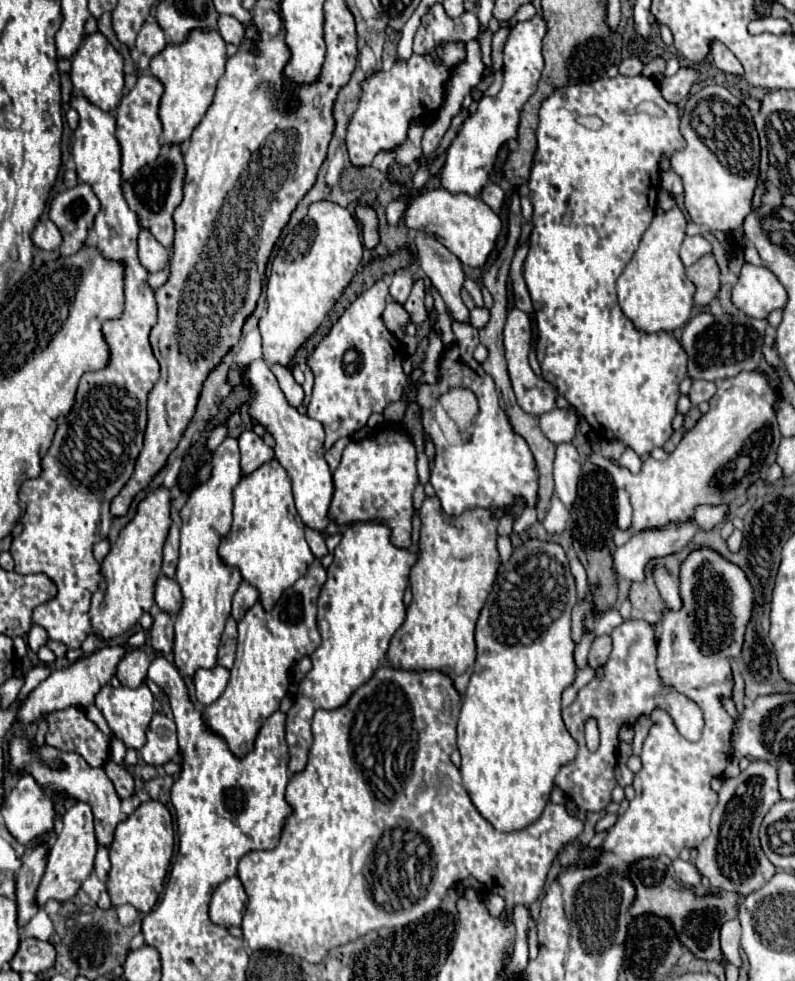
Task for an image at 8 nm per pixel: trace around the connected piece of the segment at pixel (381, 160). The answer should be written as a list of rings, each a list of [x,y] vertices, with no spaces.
[[[391,149],[391,151],[383,151],[383,153],[379,153],[379,155],[375,157],[373,167],[375,167],[375,169],[385,171],[393,161],[395,161],[395,149]]]

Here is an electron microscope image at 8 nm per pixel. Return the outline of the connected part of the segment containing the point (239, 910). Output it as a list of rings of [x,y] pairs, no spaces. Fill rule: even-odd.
[[[231,877],[231,879],[223,881],[215,889],[211,905],[209,905],[211,923],[227,927],[227,929],[229,927],[239,927],[245,903],[247,903],[247,895],[245,895],[239,879]]]

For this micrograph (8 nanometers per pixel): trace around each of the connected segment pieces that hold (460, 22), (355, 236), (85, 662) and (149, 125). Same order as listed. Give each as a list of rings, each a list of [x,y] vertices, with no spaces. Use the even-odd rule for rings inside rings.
[[[433,5],[415,33],[413,53],[433,55],[441,43],[469,43],[477,39],[477,33],[479,21],[475,13],[465,11],[461,17],[451,19],[443,11],[443,5]]]
[[[333,201],[311,203],[307,217],[289,235],[273,261],[267,281],[267,315],[259,321],[265,361],[285,367],[343,295],[363,255],[363,239],[355,215]]]
[[[105,647],[99,649],[91,655],[85,655],[81,659],[77,659],[73,665],[63,667],[53,671],[45,681],[41,681],[17,707],[17,715],[15,721],[17,723],[33,723],[37,721],[41,715],[51,713],[51,711],[59,711],[59,709],[67,709],[71,705],[79,705],[79,707],[89,707],[95,701],[97,691],[109,683],[109,679],[115,675],[115,665],[119,663],[119,659],[125,655],[125,647]]]
[[[141,75],[137,79],[137,85],[123,97],[121,105],[115,111],[117,117],[117,141],[121,145],[121,175],[123,177],[131,177],[131,173],[137,173],[143,165],[155,161],[155,157],[159,157],[159,149],[161,149],[161,133],[163,133],[163,125],[159,119],[159,103],[163,97],[163,83],[153,77],[153,75]]]

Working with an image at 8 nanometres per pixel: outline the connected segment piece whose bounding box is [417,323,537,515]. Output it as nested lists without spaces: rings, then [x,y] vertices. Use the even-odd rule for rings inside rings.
[[[453,323],[453,333],[457,341],[445,349],[445,355],[439,363],[439,383],[437,385],[423,385],[417,391],[417,403],[423,409],[423,427],[425,433],[433,439],[437,455],[435,455],[435,469],[431,473],[431,485],[441,499],[441,507],[445,513],[455,515],[463,513],[463,509],[473,507],[489,507],[489,509],[507,509],[515,505],[515,499],[525,499],[527,505],[535,505],[537,497],[537,471],[535,459],[527,445],[527,441],[515,433],[507,413],[499,407],[499,395],[495,383],[489,375],[483,373],[481,365],[469,357],[465,351],[475,351],[479,343],[479,331],[473,325]],[[449,387],[471,387],[471,391],[479,399],[479,413],[475,417],[475,431],[471,439],[465,443],[451,445],[445,441],[437,421],[433,419],[433,409],[439,395],[447,393]]]

